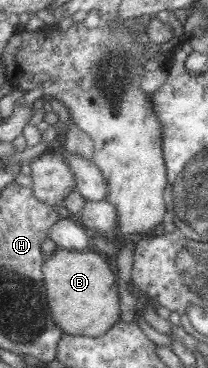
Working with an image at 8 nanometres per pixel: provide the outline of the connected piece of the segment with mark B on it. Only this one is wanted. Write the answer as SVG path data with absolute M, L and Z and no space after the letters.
M59 248L46 260L44 272L55 320L66 334L97 338L117 325L121 309L115 273L109 269L99 251L94 248L87 251Z

